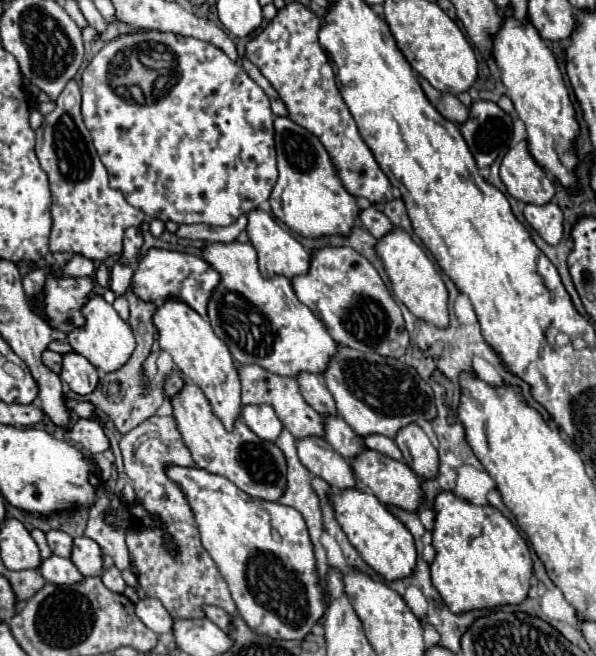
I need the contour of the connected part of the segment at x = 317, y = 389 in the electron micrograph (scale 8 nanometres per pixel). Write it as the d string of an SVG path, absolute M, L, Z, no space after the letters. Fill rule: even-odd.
M300 373L298 375L298 385L300 385L300 393L304 397L304 401L316 409L320 415L334 415L336 407L334 407L334 399L330 395L330 391L326 389L326 385L322 383L322 377L316 373Z

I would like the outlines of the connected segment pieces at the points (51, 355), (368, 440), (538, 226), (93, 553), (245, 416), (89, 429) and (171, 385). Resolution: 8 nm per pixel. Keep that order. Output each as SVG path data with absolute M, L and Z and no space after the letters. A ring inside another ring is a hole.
M46 349L46 351L42 353L42 363L44 363L48 369L52 369L54 373L60 373L60 371L62 371L62 357L60 357L60 353L54 353L54 351Z
M378 433L366 435L364 437L364 443L366 443L368 449L376 449L376 451L380 451L380 453L392 457L392 459L398 459L398 461L402 459L402 453L398 451L396 443L390 437L386 437L386 435L378 435Z
M556 203L526 205L524 219L530 223L534 231L538 231L538 235L546 243L560 243L564 227L562 227L562 211Z
M88 537L74 539L70 561L82 575L102 575L102 549Z
M244 405L240 417L250 431L254 431L260 439L266 439L266 441L276 441L282 431L282 423L278 423L278 417L274 415L272 407Z
M78 419L76 423L72 423L72 427L64 431L64 437L66 441L72 441L74 445L82 447L92 455L102 453L110 447L102 427L96 421L88 421L88 419Z
M170 373L170 375L166 377L166 383L164 383L164 395L170 397L170 395L178 393L178 391L182 389L182 383L184 383L182 375L178 375L178 373Z

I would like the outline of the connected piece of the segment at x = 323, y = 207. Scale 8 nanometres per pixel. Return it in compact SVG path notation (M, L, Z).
M288 117L274 119L274 141L278 155L278 181L270 195L272 213L286 223L292 231L304 237L320 237L320 235L348 235L354 219L360 213L356 205L356 197L346 193L342 181L338 179L334 165L330 163L330 155L310 131L298 127Z

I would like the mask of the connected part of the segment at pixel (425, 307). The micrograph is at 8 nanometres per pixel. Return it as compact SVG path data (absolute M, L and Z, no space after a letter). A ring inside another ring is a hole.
M394 227L390 233L386 233L376 243L376 253L384 263L386 275L392 285L392 293L420 319L426 319L428 323L434 323L436 327L446 327L448 323L448 291L446 285L436 271L434 263L428 259L428 255L412 241L412 237L400 229Z

